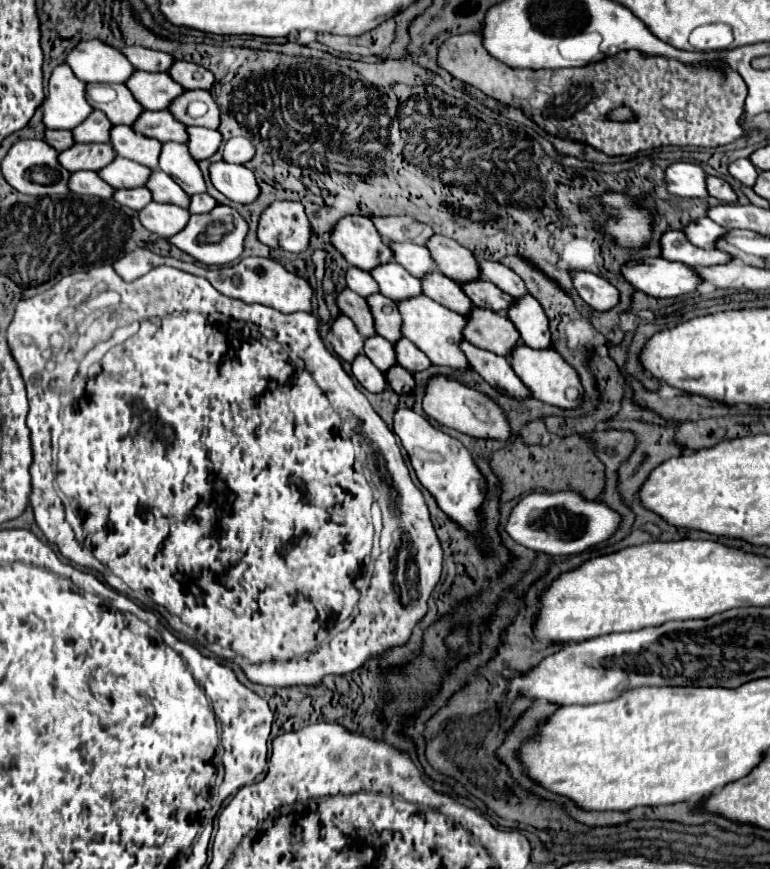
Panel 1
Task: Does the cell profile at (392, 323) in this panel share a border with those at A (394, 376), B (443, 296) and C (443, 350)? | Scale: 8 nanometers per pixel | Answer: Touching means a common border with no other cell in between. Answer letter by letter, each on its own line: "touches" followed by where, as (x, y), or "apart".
A: apart
B: apart
C: touches (400, 318)

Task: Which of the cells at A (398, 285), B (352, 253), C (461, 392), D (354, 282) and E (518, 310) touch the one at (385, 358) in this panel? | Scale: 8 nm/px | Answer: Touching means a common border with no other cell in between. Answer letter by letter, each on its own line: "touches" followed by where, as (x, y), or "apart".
A: apart
B: apart
C: apart
D: apart
E: apart

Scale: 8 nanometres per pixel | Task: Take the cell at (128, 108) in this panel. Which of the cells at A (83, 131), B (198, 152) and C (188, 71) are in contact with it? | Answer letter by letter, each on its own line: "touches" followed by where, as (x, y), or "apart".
A: touches (105, 115)
B: apart
C: apart

